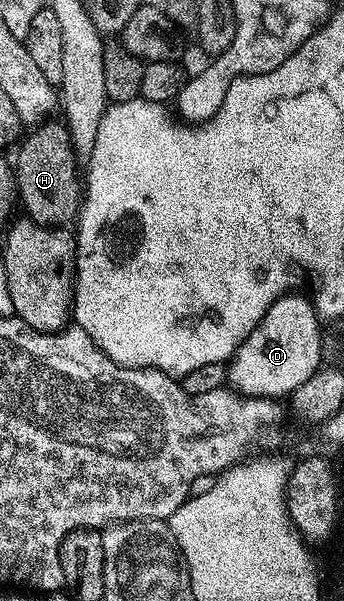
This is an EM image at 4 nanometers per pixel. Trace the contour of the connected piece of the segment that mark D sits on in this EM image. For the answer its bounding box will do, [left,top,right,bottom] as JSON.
[229,293,323,400]

